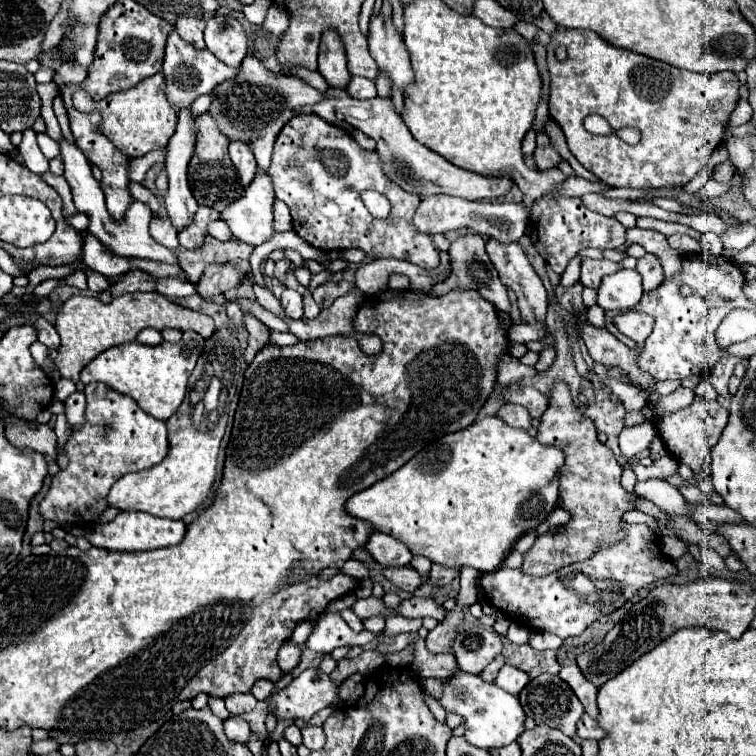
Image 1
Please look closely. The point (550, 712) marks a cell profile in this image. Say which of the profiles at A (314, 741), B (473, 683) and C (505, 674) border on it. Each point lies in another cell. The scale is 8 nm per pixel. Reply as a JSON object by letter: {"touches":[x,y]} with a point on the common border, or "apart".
{"A":"apart","B":{"touches":[521,706]},"C":{"touches":[523,687]}}

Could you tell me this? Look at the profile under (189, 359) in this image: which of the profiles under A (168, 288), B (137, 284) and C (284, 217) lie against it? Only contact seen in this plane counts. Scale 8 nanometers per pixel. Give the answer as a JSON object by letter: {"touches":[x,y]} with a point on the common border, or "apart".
{"A":"apart","B":"apart","C":"apart"}

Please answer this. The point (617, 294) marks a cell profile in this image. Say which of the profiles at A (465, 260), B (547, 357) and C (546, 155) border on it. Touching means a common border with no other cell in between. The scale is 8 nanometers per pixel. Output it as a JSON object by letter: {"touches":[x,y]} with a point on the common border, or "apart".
{"A":"apart","B":"apart","C":"apart"}

